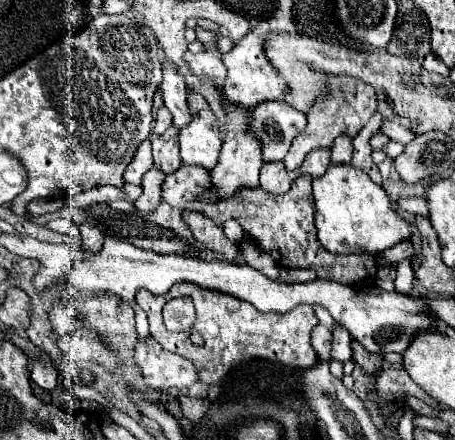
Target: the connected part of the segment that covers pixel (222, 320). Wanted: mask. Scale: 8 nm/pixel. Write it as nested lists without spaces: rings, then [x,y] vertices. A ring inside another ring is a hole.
[[[178,283],[164,295],[152,295],[150,291],[138,291],[136,303],[146,311],[152,337],[168,351],[180,353],[200,367],[200,381],[214,385],[232,369],[232,365],[240,365],[242,361],[262,357],[272,359],[276,363],[288,367],[312,367],[318,361],[316,351],[310,345],[310,333],[318,325],[318,317],[312,307],[296,307],[296,311],[280,313],[260,313],[248,301],[240,301],[232,295],[224,295],[220,291],[202,289],[192,283]],[[174,295],[190,295],[196,309],[196,321],[192,331],[202,331],[204,347],[194,347],[186,339],[186,331],[174,333],[168,331],[162,321],[162,307],[166,301],[174,299]]]

